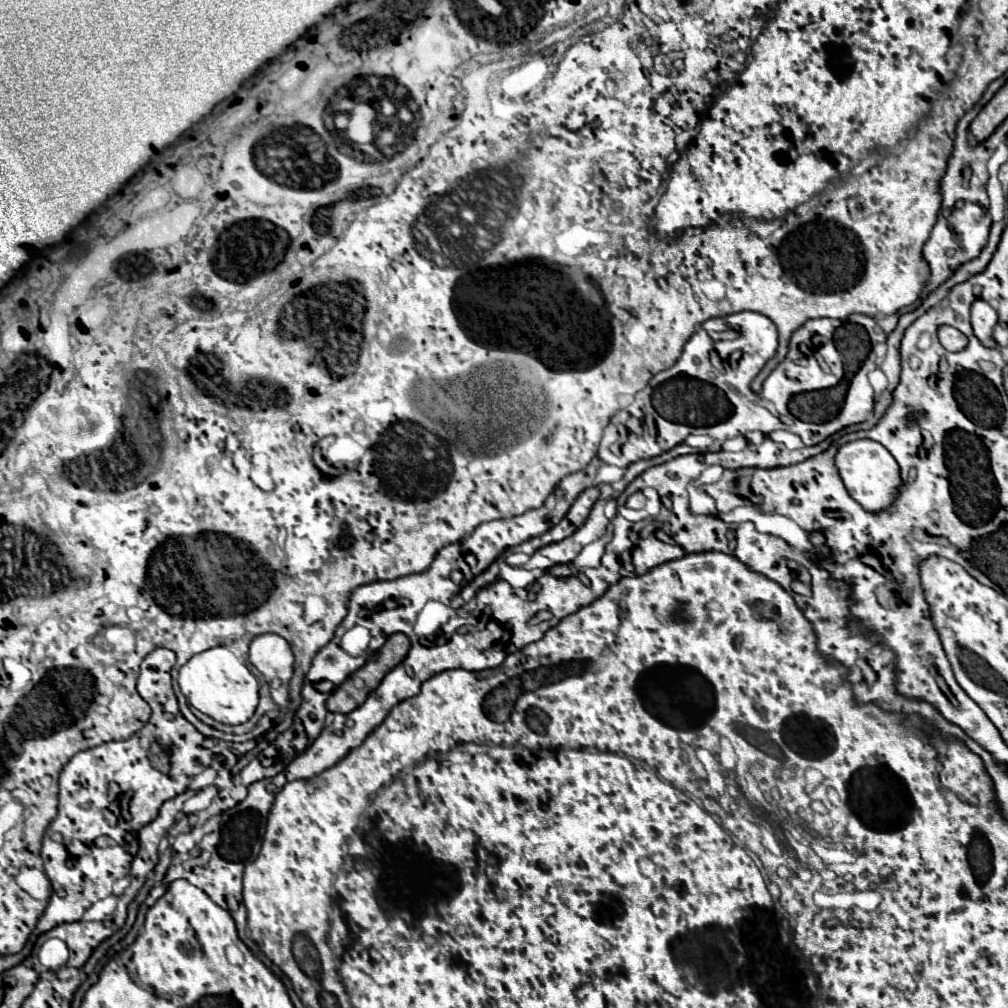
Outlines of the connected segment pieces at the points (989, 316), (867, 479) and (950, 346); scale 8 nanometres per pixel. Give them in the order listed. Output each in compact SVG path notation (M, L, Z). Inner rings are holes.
M974 300L974 304L972 304L972 326L974 326L976 336L982 344L996 346L990 338L996 322L998 322L998 312L986 300Z
M854 440L844 444L836 454L836 466L850 496L868 512L888 508L898 492L898 486L902 484L894 456L880 442L874 440Z
M946 324L938 328L938 340L950 352L958 352L958 350L962 350L968 344L968 338L962 332L958 332L956 328L946 326Z

